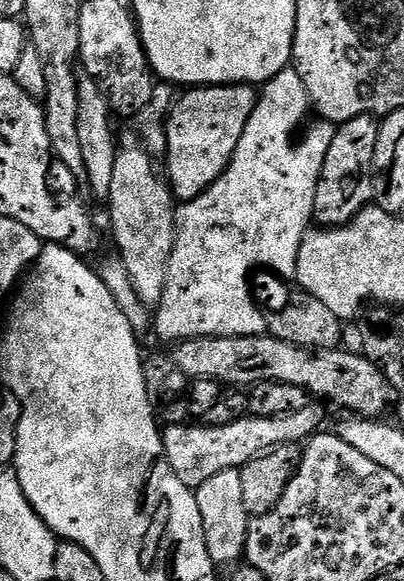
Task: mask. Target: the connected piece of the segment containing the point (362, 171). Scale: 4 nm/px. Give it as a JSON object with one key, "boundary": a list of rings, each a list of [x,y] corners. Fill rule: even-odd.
{"boundary":[[[361,115],[352,121],[337,124],[332,145],[324,157],[324,169],[316,185],[314,219],[323,228],[343,227],[351,223],[365,207],[371,206],[374,197],[374,154],[380,123],[375,116]]]}

